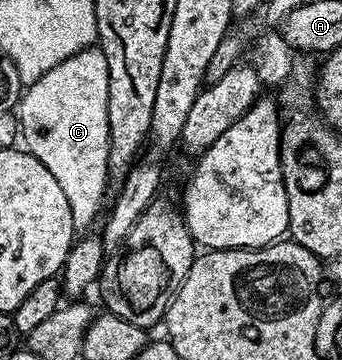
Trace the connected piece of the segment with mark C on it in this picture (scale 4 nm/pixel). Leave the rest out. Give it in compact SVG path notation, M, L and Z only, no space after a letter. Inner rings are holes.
M89 47L62 59L62 63L50 67L23 90L19 109L18 133L23 148L58 179L58 187L62 187L66 203L70 203L73 230L91 230L88 228L95 223L96 216L98 221L105 208L104 191L110 186L106 55L99 47Z

